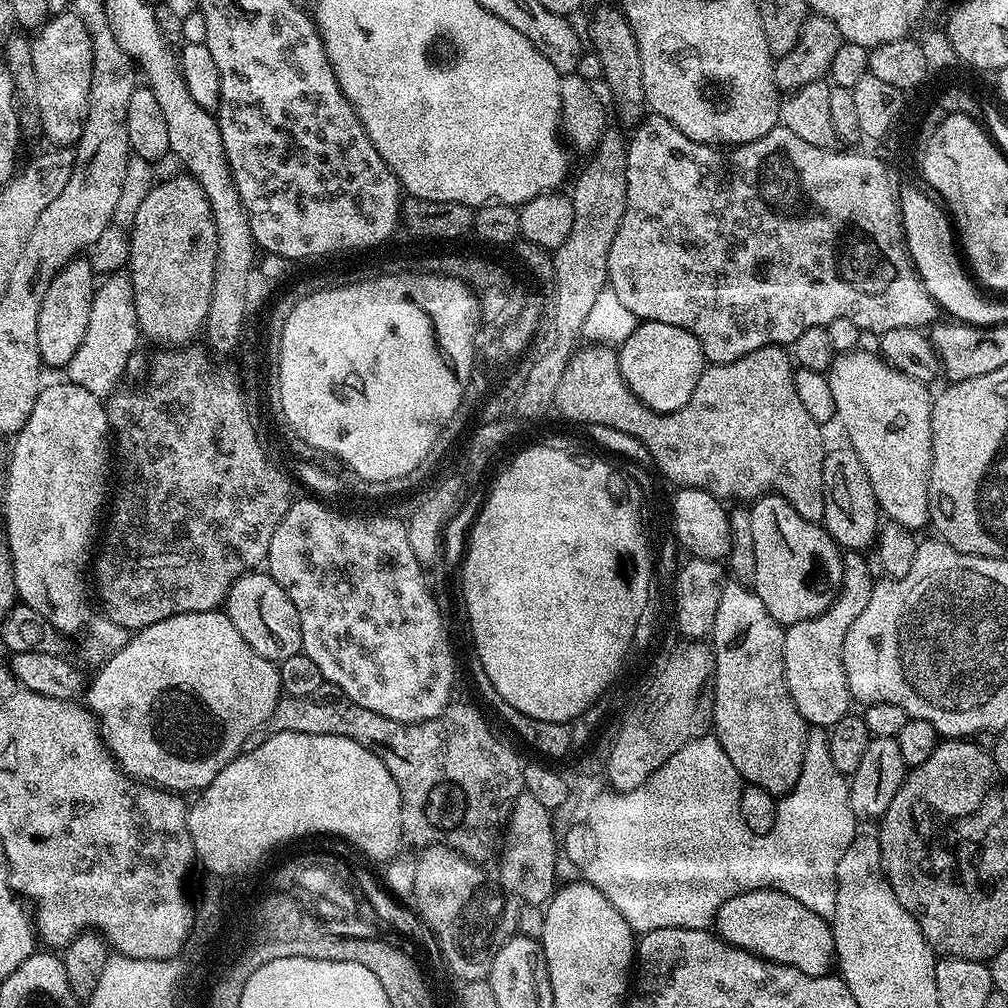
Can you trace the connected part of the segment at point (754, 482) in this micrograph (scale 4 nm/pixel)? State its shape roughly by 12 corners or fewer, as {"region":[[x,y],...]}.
{"region":[[781,345],[708,364],[673,412],[584,346],[555,407],[576,424],[708,442],[716,497],[772,491],[820,524],[825,429]]}

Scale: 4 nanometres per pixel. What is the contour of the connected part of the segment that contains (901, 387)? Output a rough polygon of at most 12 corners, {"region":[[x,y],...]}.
{"region":[[837,355],[836,420],[888,520],[930,524],[929,385]]}

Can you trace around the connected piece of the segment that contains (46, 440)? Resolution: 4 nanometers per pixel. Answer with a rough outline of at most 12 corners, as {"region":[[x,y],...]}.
{"region":[[41,387],[15,433],[4,524],[17,597],[90,620],[108,492],[105,401]]}

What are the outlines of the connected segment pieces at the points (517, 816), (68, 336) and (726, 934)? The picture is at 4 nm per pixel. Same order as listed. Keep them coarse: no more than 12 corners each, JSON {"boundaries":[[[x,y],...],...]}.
{"boundaries":[[[521,792],[508,816],[498,883],[547,905],[558,887],[553,813]],[[88,258],[56,272],[38,310],[41,361],[67,369],[94,291]],[[774,889],[718,906],[715,935],[802,974],[833,971],[832,925]]]}

